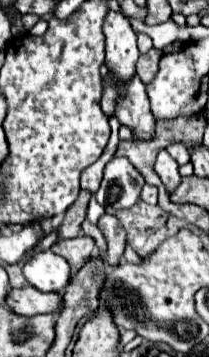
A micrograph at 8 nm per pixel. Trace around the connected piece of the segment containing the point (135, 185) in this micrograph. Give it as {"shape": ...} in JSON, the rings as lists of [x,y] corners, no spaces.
{"shape":[[[114,157],[104,167],[104,179],[96,193],[100,205],[110,207],[114,211],[128,209],[140,199],[140,191],[144,187],[144,177],[132,167],[126,157]]]}

